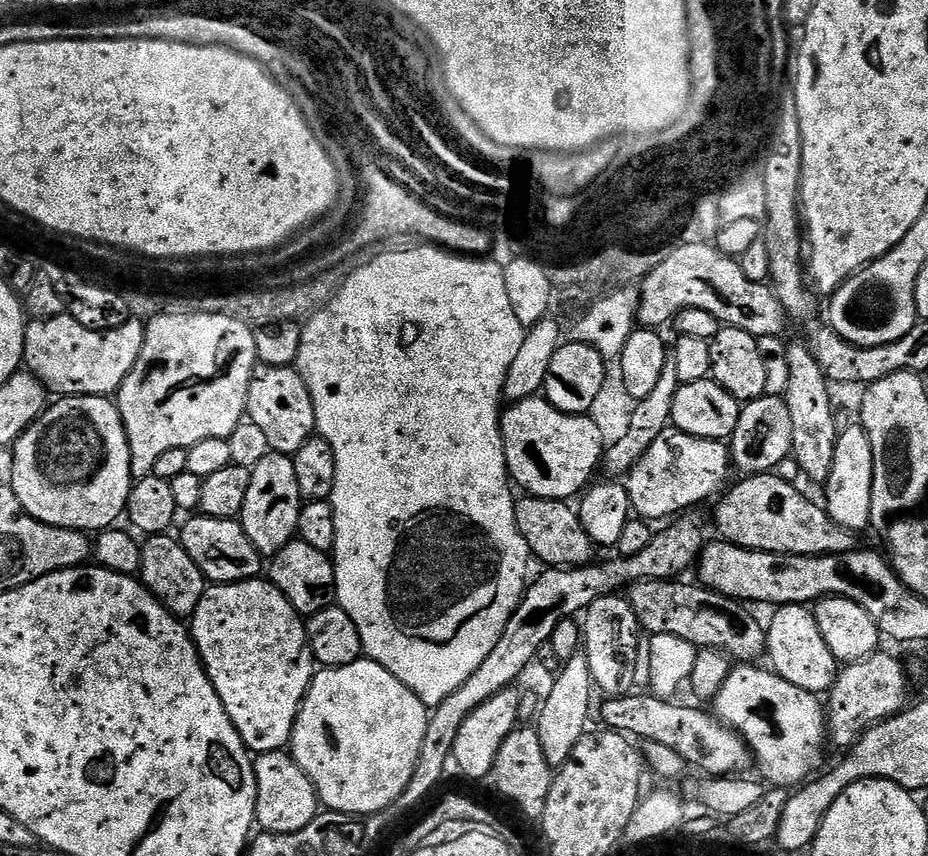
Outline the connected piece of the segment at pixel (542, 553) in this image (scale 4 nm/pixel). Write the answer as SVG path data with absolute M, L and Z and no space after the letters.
M521 495L516 500L516 521L522 538L526 538L526 546L533 557L536 556L548 568L582 568L593 563L594 545L584 532L577 509L571 503L562 500L540 500L536 496Z

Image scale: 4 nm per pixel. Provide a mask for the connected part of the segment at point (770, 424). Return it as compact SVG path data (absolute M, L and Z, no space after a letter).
M765 394L749 400L741 407L738 426L730 437L730 455L733 469L741 477L760 476L764 472L775 473L776 468L792 454L792 423L787 399L783 395Z

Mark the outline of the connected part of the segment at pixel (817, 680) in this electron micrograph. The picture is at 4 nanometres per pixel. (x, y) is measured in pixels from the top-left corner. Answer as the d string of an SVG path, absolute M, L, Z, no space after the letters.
M786 604L773 612L776 613L773 614L772 621L767 621L766 624L766 656L767 659L772 659L771 671L807 692L827 693L837 678L838 662L834 654L830 654L830 646L826 646L822 630L818 630L815 611L802 604Z

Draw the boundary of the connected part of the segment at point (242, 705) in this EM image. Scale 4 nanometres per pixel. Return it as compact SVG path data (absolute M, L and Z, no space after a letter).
M264 578L237 584L212 584L205 587L198 610L190 617L190 635L204 664L206 674L230 714L249 753L278 752L289 747L300 704L312 685L314 661L308 649L305 621L286 598Z

